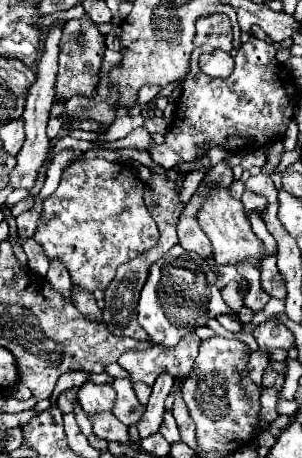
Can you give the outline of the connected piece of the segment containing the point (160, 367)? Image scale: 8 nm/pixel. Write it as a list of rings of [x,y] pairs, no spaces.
[[[192,333],[180,339],[180,343],[171,349],[162,345],[152,345],[150,349],[144,351],[124,351],[118,359],[118,365],[130,373],[132,383],[142,381],[146,385],[154,385],[160,373],[176,370],[182,371],[169,372],[174,379],[179,377],[186,379],[198,355],[198,345],[200,337]]]

